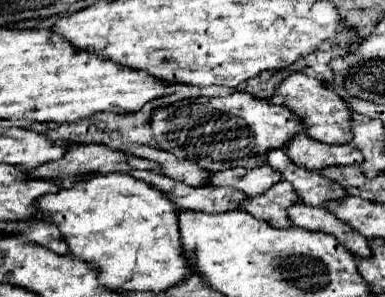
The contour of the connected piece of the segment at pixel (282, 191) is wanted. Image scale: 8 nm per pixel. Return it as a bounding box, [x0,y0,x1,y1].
[239,181,299,227]

